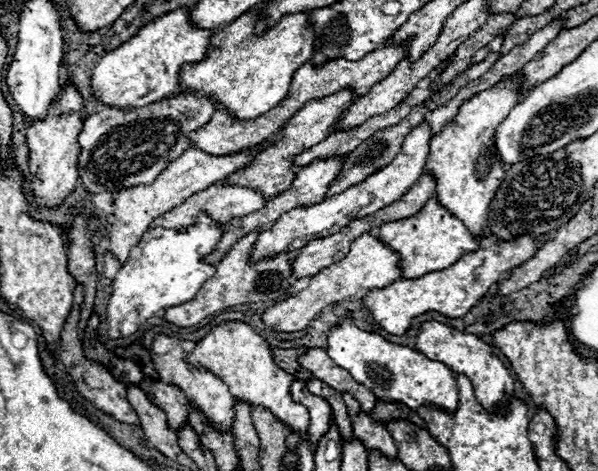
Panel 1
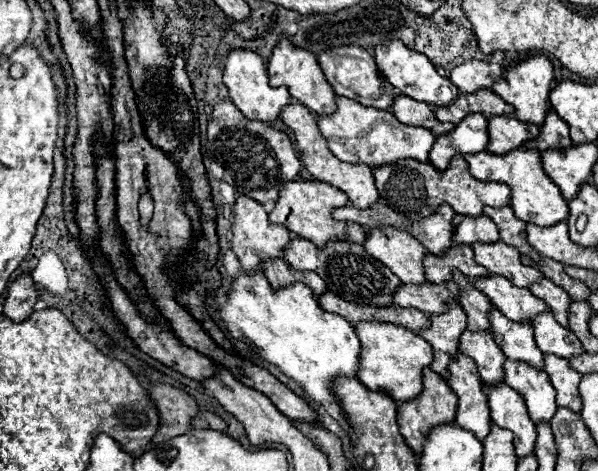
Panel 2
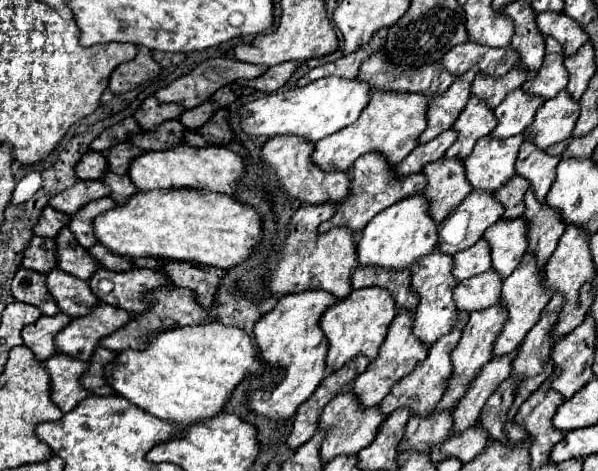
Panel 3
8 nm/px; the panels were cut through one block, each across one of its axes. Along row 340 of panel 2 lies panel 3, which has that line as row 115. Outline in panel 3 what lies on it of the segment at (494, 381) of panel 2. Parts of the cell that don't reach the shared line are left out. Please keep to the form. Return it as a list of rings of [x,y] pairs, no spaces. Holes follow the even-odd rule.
[[[470,96],[468,106],[454,122],[458,140],[446,150],[446,158],[466,158],[472,152],[476,140],[490,134],[494,126],[496,126],[494,110],[486,102],[480,102],[480,98]]]

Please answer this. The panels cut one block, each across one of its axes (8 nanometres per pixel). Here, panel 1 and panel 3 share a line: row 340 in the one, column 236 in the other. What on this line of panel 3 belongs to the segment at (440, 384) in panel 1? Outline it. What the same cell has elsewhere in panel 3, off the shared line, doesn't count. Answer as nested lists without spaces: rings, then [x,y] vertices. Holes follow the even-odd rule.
[[[210,322],[204,326],[186,326],[186,328],[176,328],[176,330],[152,334],[146,350],[124,350],[106,368],[108,368],[106,376],[110,380],[108,384],[118,394],[128,398],[132,404],[140,406],[144,412],[152,414],[154,418],[184,424],[184,426],[218,416],[224,410],[226,402],[230,400],[234,388],[248,374],[262,376],[266,372],[266,368],[256,358],[256,352],[252,348],[248,334],[240,328],[224,326],[220,322]]]

